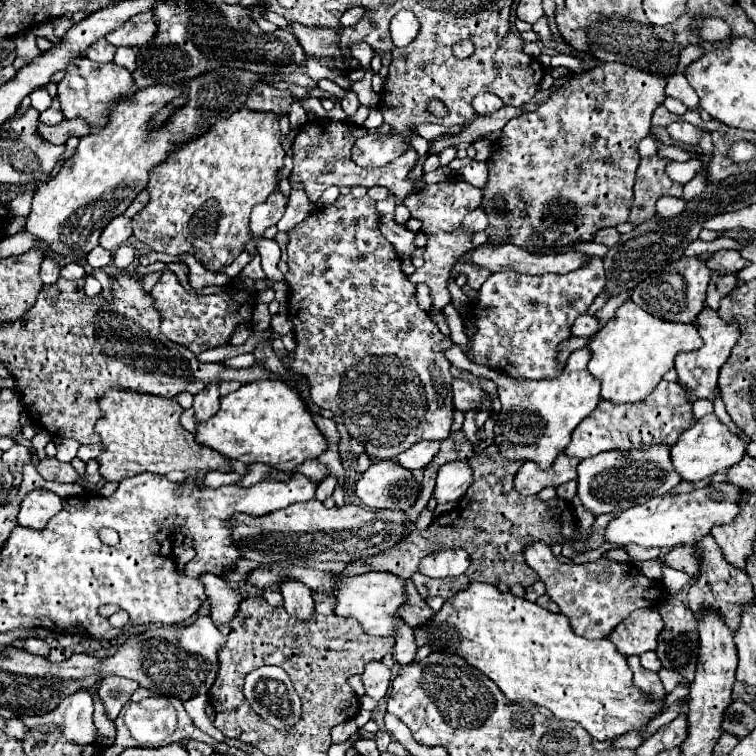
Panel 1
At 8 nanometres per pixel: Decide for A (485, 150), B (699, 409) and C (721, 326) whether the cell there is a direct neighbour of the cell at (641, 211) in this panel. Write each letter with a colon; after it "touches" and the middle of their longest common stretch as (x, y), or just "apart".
A: apart
B: apart
C: apart

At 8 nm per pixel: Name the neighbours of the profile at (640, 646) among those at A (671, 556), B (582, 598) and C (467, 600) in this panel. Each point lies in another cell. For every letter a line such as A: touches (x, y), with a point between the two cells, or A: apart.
A: apart
B: touches (629, 614)
C: touches (616, 647)

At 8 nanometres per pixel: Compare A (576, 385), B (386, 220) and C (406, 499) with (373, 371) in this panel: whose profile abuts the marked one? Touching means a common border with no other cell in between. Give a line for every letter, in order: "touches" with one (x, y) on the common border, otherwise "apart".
A: touches (445, 354)
B: touches (385, 238)
C: touches (387, 459)

